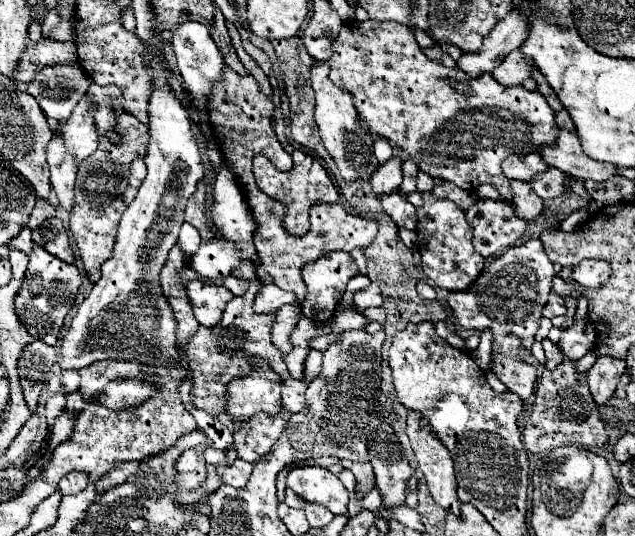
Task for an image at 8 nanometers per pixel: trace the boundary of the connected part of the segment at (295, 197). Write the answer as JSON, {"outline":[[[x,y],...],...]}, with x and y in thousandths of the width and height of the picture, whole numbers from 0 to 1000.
{"outline":[[[463,280],[460,295],[463,295],[463,313],[457,321],[438,321],[428,310],[428,302],[422,302],[419,291],[403,291],[400,302],[397,302],[397,317],[400,317],[400,332],[403,332],[406,351],[419,366],[425,366],[425,369],[431,369],[431,373],[438,373],[450,384],[450,399],[444,407],[447,425],[454,425],[454,433],[460,433],[460,440],[472,440],[472,437],[485,433],[485,422],[488,422],[485,392],[488,392],[488,384],[498,373],[529,377],[535,366],[532,366],[532,354],[526,351],[520,328],[513,325],[507,306],[494,291],[488,291],[476,280]]]}

